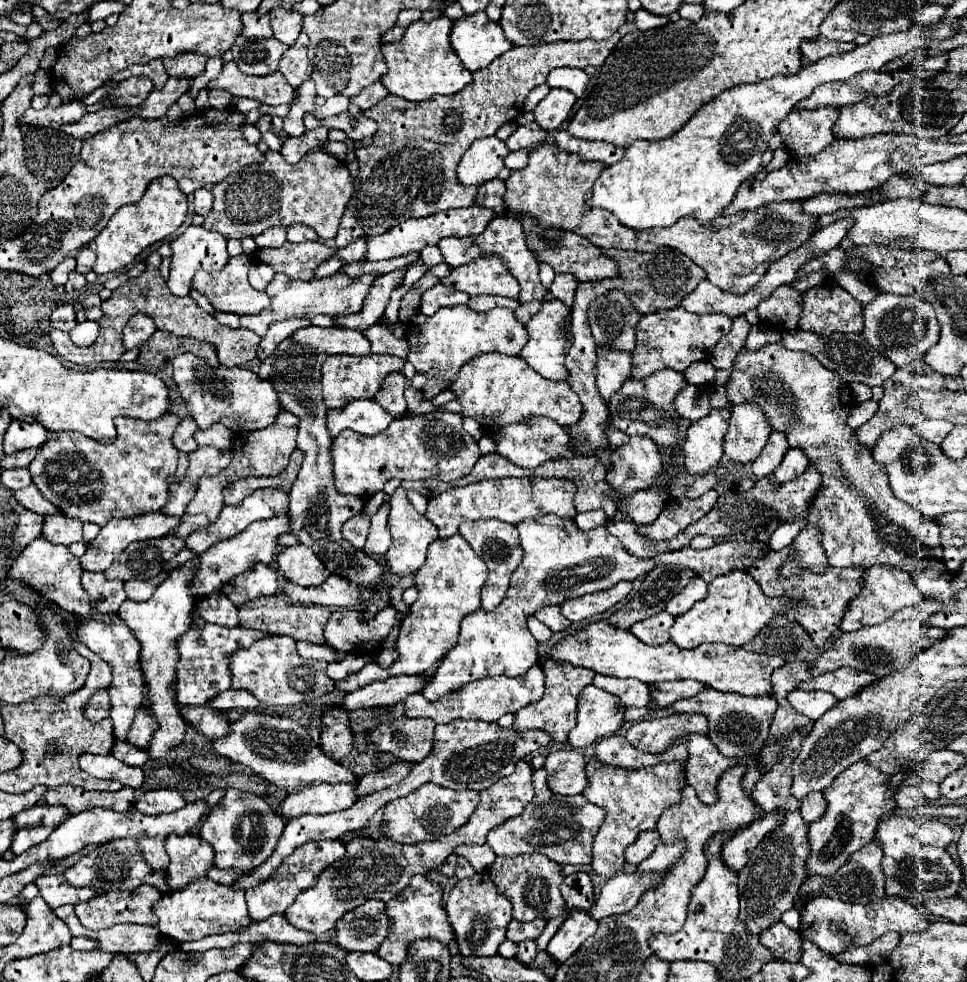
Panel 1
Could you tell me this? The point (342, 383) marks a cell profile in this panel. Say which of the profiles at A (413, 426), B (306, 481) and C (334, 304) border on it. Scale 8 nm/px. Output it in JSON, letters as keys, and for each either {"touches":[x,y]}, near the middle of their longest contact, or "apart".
{"A":"apart","B":{"touches":[321,367]},"C":"apart"}

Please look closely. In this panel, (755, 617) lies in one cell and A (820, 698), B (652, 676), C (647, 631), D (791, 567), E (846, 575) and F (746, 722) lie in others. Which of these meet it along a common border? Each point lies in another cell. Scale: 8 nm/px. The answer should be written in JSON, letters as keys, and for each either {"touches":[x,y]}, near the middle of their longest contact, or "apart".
{"A":"apart","B":{"touches":[705,642]},"C":{"touches":[669,630]},"D":"apart","E":{"touches":[772,596]},"F":"apart"}

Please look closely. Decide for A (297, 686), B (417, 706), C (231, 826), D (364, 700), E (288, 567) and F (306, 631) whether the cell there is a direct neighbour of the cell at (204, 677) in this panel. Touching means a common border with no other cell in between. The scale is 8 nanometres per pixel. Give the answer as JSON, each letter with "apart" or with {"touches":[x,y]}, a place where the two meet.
{"A":{"touches":[240,648]},"B":"apart","C":"apart","D":"apart","E":"apart","F":{"touches":[256,629]}}

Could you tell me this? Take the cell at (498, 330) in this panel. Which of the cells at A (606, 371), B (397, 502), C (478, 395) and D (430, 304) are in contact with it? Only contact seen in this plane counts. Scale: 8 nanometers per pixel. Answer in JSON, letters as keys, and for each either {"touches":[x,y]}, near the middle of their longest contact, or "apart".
{"A":"apart","B":"apart","C":{"touches":[474,356]},"D":{"touches":[439,308]}}

